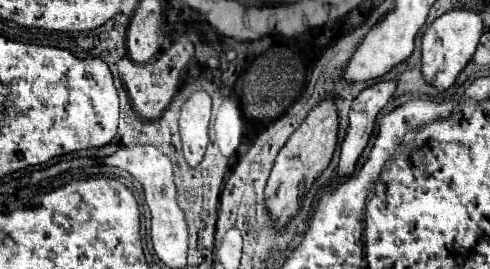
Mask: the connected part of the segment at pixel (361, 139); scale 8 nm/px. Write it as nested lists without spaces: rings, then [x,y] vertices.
[[[397,79],[381,81],[375,85],[369,85],[359,93],[359,97],[353,101],[349,111],[349,129],[347,137],[341,145],[341,159],[339,159],[339,175],[349,175],[355,171],[357,159],[363,153],[363,149],[369,143],[369,137],[373,133],[373,125],[377,121],[379,111],[387,105],[393,91],[397,87]]]

